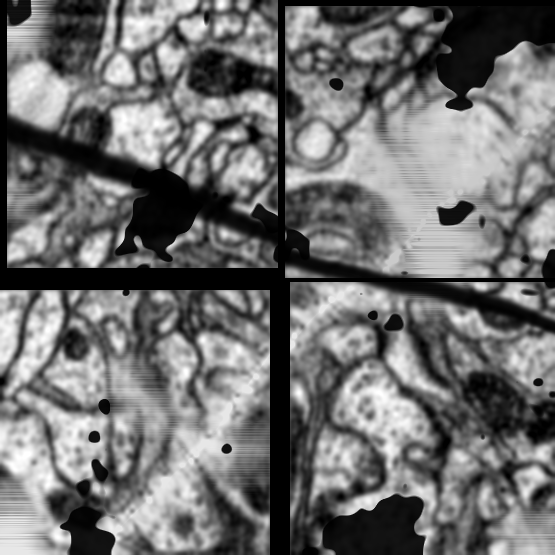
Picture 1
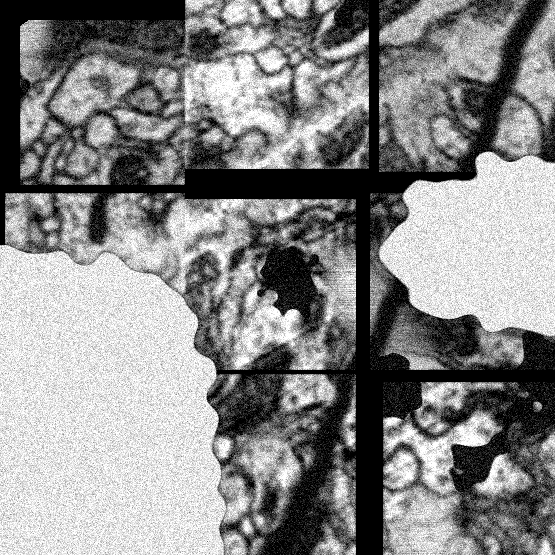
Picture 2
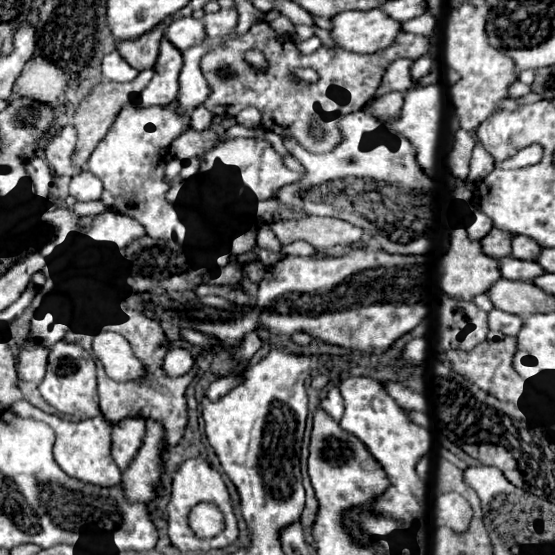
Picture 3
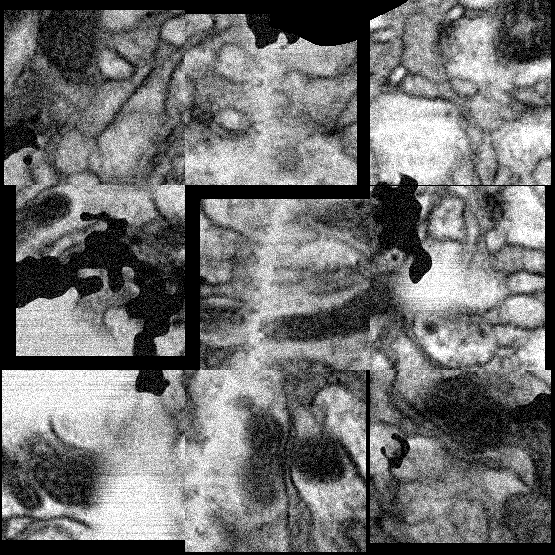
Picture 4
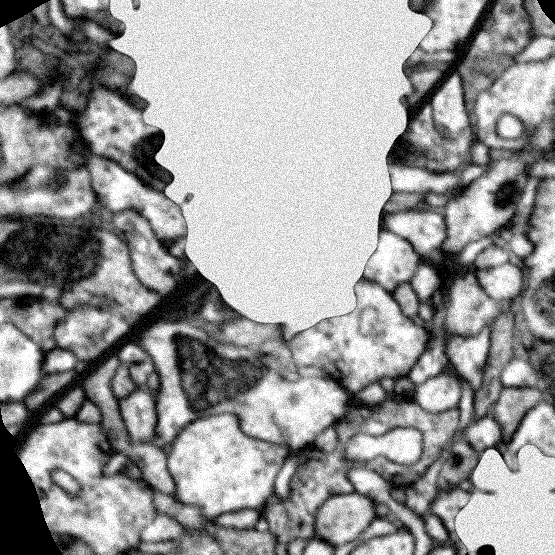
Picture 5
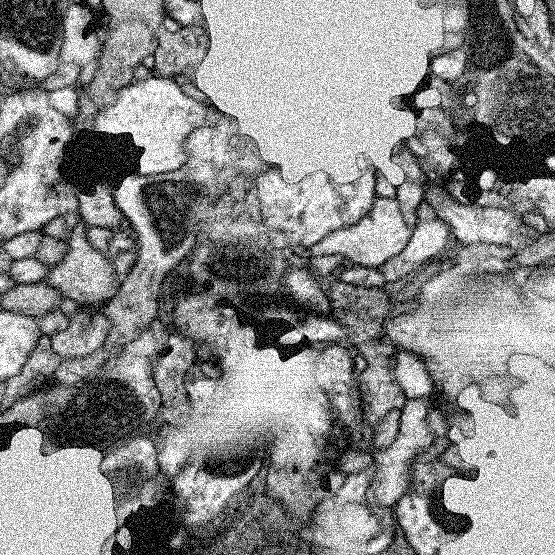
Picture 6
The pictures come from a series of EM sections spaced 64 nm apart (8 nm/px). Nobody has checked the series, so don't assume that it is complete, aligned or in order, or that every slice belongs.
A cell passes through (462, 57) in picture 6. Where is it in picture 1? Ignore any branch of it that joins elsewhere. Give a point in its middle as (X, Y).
(120, 70)

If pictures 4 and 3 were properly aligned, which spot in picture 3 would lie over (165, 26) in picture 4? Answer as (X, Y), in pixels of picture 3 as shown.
(168, 28)

